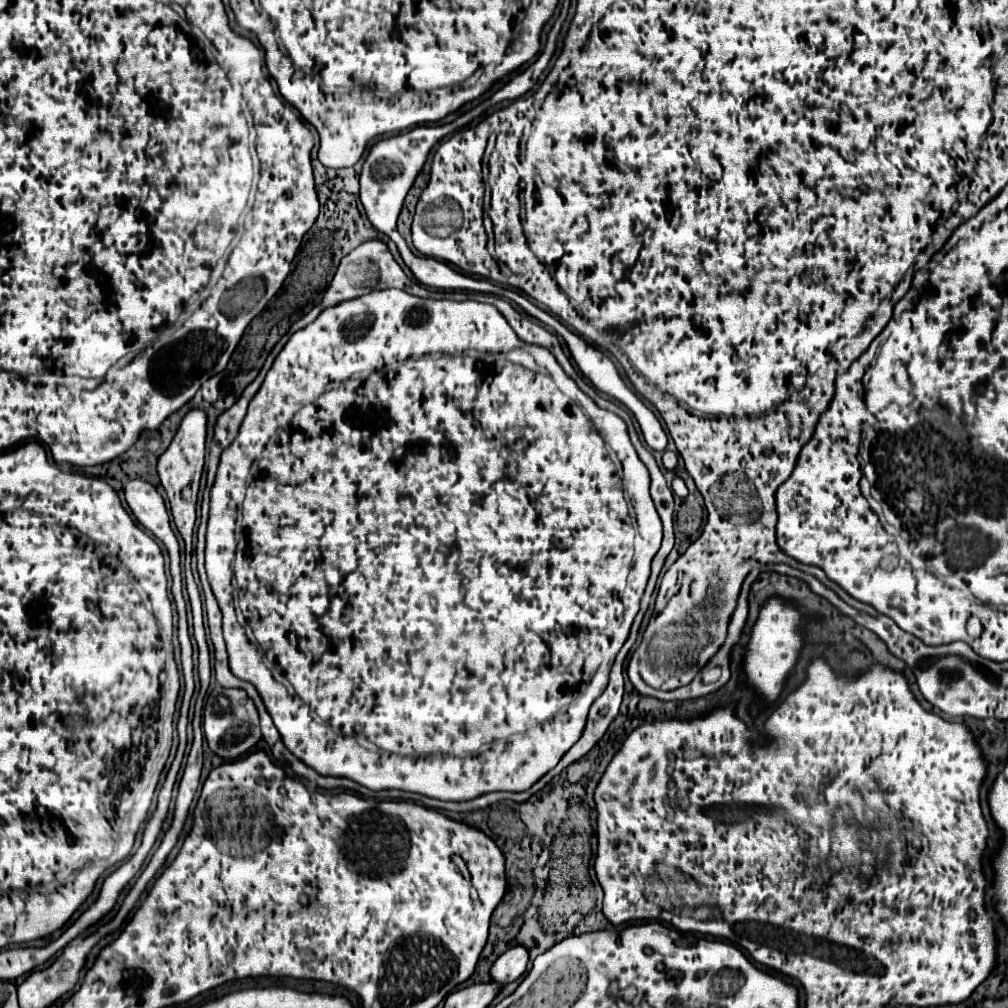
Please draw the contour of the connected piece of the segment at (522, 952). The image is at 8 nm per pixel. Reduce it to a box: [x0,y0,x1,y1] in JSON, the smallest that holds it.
[491,945,529,983]

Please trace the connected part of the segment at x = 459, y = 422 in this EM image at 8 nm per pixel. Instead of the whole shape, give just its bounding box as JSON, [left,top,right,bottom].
[205,289,663,801]

